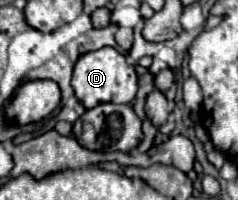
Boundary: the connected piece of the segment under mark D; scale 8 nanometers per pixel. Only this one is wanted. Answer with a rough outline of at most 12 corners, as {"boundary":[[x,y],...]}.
{"boundary":[[114,47],[80,55],[72,87],[86,109],[132,103],[134,65]]}

